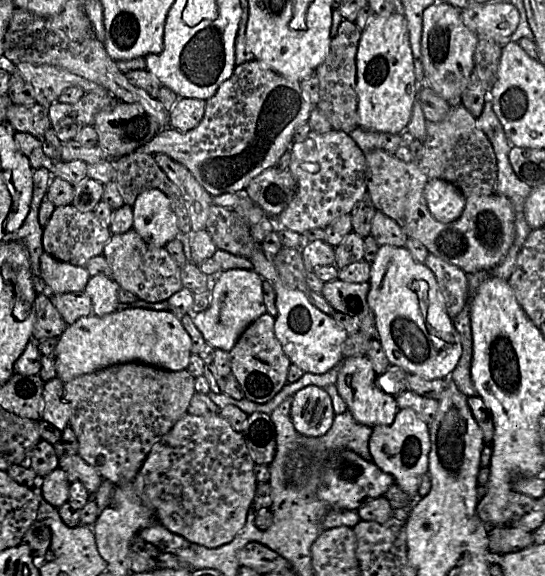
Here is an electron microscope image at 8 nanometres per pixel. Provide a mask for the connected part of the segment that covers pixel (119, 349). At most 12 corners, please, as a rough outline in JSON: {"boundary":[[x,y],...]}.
{"boundary":[[171,311],[81,317],[56,348],[67,383],[139,362],[186,370],[191,338]]}

